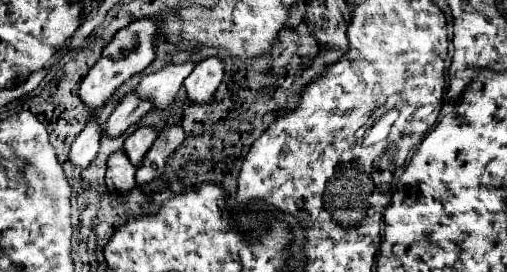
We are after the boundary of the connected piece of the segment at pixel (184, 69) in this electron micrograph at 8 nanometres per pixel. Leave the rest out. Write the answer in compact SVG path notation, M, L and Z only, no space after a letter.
M178 62L178 64L166 64L154 74L148 74L138 84L136 92L140 98L150 98L152 104L160 110L164 110L168 104L174 102L178 88L182 86L184 78L194 70L196 62Z

